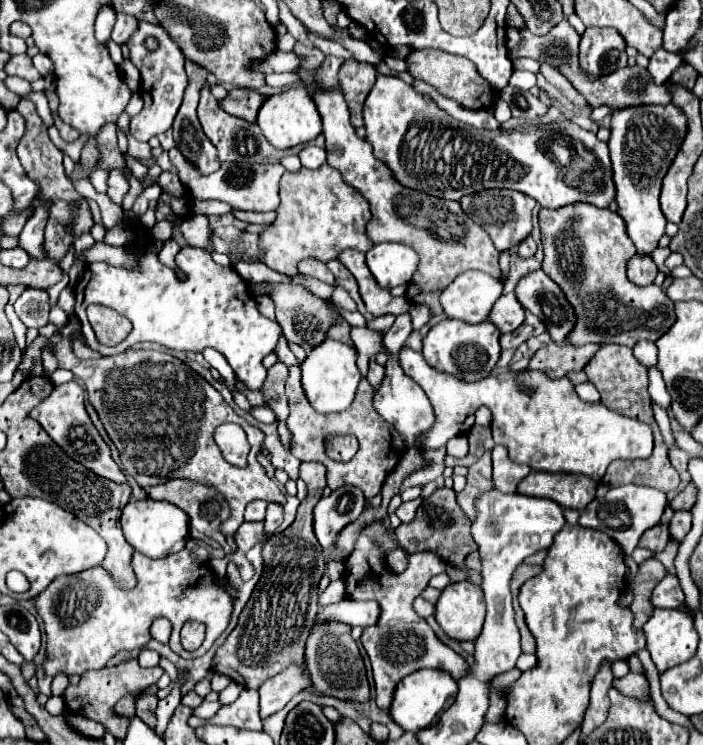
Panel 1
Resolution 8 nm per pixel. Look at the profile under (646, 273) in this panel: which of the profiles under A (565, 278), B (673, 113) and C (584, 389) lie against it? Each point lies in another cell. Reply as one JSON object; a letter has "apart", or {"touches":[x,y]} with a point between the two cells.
{"A":{"touches":[626,273]},"B":{"touches":[644,254]},"C":"apart"}

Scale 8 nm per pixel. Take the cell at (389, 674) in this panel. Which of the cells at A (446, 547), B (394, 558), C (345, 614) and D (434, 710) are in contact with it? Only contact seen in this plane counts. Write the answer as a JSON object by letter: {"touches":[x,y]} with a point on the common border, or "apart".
{"A":{"touches":[431,552]},"B":{"touches":[390,568]},"C":{"touches":[370,600]},"D":{"touches":[419,670]}}

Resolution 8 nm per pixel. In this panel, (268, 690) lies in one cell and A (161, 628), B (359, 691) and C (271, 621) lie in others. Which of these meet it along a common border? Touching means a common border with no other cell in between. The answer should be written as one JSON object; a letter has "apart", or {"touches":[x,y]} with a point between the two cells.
{"A":"apart","B":{"touches":[309,675]},"C":{"touches":[279,672]}}

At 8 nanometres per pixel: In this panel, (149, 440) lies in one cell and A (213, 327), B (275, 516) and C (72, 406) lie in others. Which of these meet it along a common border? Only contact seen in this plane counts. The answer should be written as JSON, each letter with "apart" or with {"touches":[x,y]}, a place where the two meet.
{"A":{"touches":[118,353]},"B":{"touches":[275,503]},"C":{"touches":[83,387]}}

